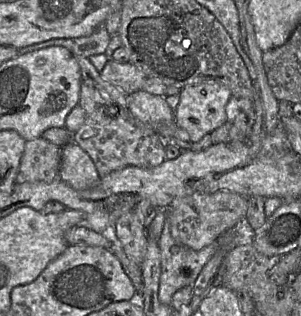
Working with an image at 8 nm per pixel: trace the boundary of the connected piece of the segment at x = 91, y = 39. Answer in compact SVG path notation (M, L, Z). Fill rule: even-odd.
M104 24L94 30L92 34L78 38L56 38L44 42L19 48L21 55L47 47L60 46L68 49L75 56L88 58L92 55L103 54L111 40L111 36Z

